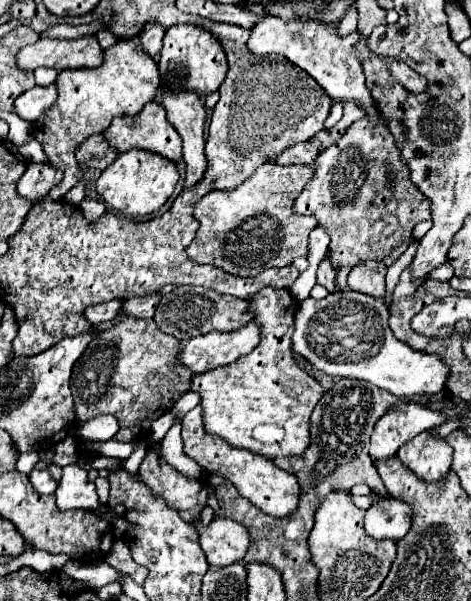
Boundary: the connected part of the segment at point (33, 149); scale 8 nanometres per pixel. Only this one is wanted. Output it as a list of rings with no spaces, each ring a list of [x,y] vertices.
[[[30,141],[30,143],[26,143],[26,145],[22,145],[20,147],[20,153],[28,159],[28,161],[44,161],[44,163],[48,163],[48,157],[46,157],[46,153],[44,153],[44,149],[36,143],[36,141]]]

